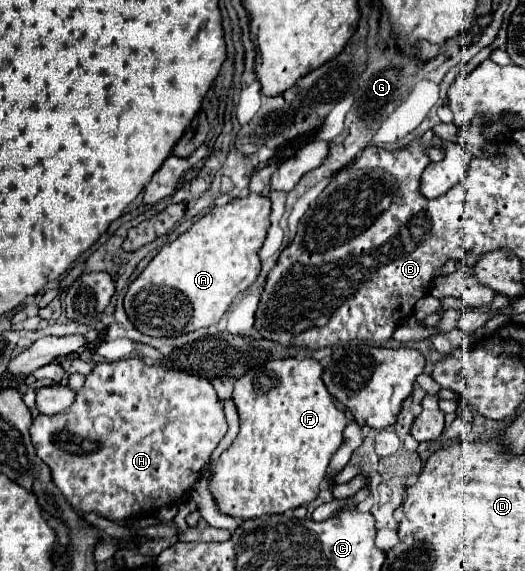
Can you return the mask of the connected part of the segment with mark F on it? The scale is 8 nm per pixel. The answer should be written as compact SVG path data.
M280 359L268 361L262 369L242 375L234 383L232 399L240 415L240 431L232 445L220 455L218 465L210 461L208 489L218 503L218 511L238 519L256 519L262 515L284 513L306 505L318 497L320 483L326 477L330 457L342 445L342 431L346 427L346 415L340 411L326 391L322 379L322 365L316 359Z

